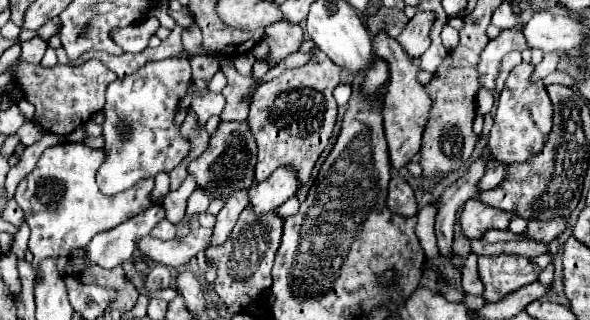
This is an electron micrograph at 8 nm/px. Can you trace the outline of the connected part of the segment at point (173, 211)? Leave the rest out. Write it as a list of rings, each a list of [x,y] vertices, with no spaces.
[[[190,173],[190,175],[184,179],[184,183],[180,185],[180,189],[170,191],[170,193],[162,199],[162,205],[164,205],[164,209],[166,209],[168,221],[178,223],[178,221],[184,217],[184,213],[186,213],[186,201],[188,201],[188,197],[194,193],[194,189],[196,189],[196,183],[194,183],[194,177],[192,177],[192,173]]]

